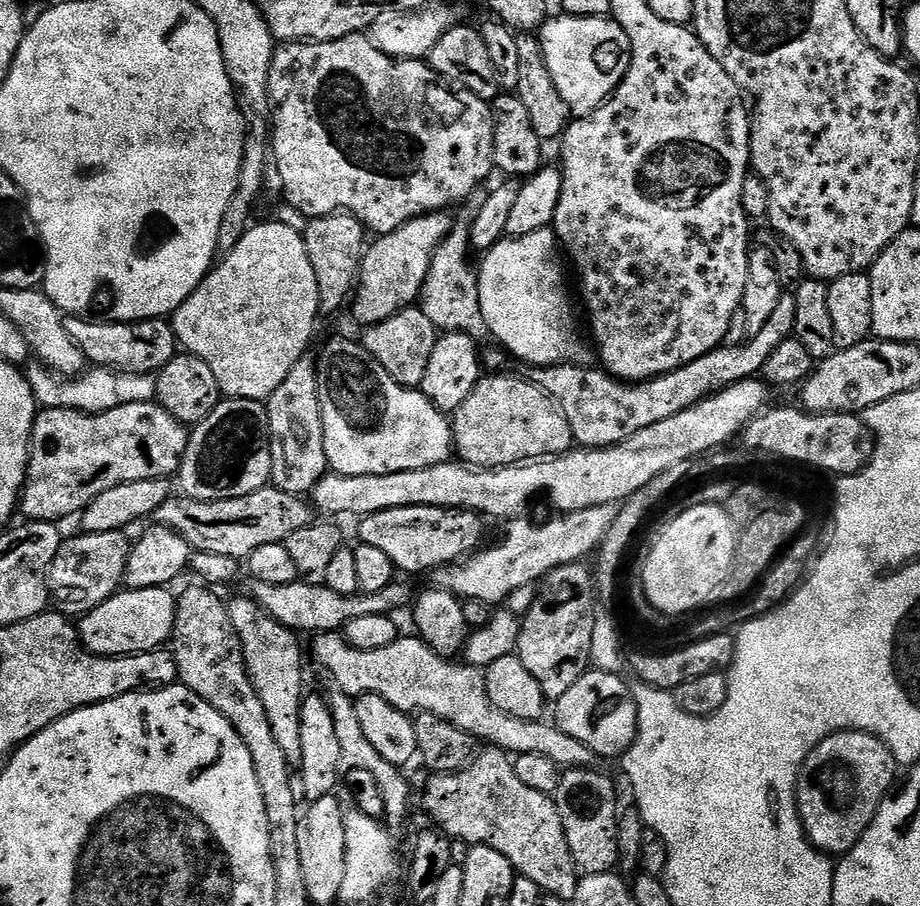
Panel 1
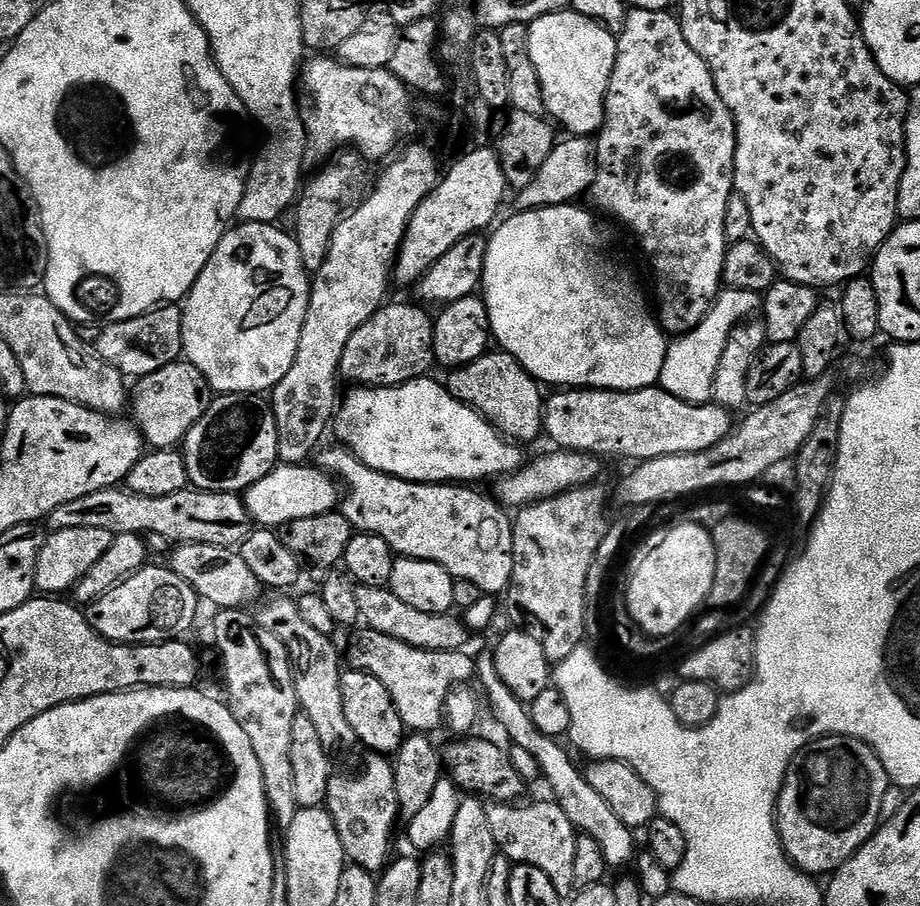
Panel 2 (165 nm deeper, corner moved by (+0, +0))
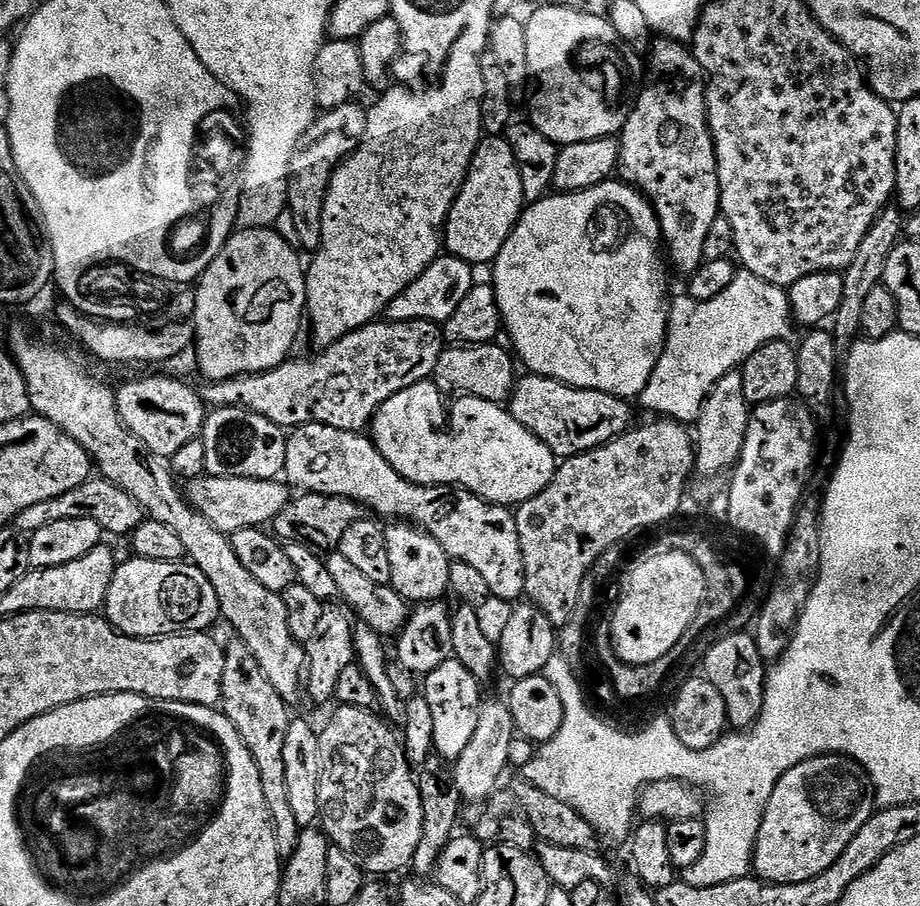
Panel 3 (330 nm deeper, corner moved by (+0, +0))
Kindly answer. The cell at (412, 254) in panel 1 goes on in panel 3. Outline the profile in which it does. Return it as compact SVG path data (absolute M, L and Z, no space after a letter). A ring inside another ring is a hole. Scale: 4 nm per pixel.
M485 135L444 224L443 247L447 255L462 258L473 266L491 265L502 246L506 246L506 238L515 230L525 207L522 174L510 142L503 135Z

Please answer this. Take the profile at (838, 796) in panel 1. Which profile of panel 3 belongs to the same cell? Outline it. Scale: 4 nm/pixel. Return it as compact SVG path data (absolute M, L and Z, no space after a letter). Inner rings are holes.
M839 754L811 756L798 766L786 770L770 794L770 802L762 814L762 826L756 835L756 852L752 856L752 866L759 879L770 884L797 884L818 878L838 858L842 850L854 842L854 834L866 826L874 811L874 793L868 779L868 771L857 760Z

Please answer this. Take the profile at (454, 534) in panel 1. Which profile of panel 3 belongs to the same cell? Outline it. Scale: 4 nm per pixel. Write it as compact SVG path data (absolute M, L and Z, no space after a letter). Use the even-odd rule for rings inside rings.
M304 424L301 428L291 429L283 475L289 485L297 484L301 493L313 492L353 500L365 509L373 508L377 517L389 516L389 521L407 522L423 528L439 542L442 550L446 550L453 561L461 560L466 562L466 566L475 566L486 577L493 597L516 602L524 596L524 559L515 515L505 505L492 504L473 492L467 492L465 488L446 484L415 484L402 478L402 474L398 474L398 470L394 470L394 466L390 466L390 462L382 458L380 451L364 432L334 430L334 426L321 424Z

